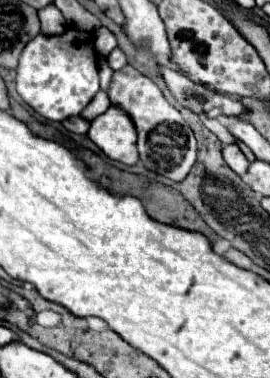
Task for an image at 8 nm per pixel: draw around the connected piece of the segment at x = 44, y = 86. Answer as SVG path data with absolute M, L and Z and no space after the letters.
M68 28L58 36L46 36L40 32L32 38L24 46L16 68L16 90L22 100L46 120L62 122L70 116L78 116L100 90L98 54L92 32Z

